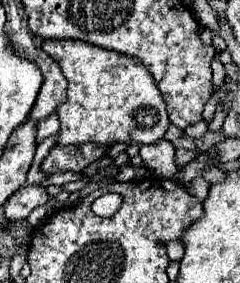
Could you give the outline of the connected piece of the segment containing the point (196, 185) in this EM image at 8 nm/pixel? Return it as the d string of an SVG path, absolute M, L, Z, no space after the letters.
M196 177L194 181L190 181L188 185L188 191L194 195L194 197L200 197L204 199L208 195L208 189L210 189L210 183L208 181L202 181L202 177Z

